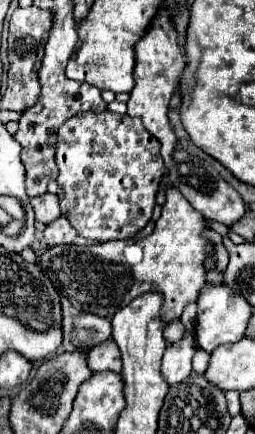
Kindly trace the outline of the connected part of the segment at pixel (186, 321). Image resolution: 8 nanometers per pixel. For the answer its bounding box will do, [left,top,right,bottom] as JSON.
[162,304,196,384]

